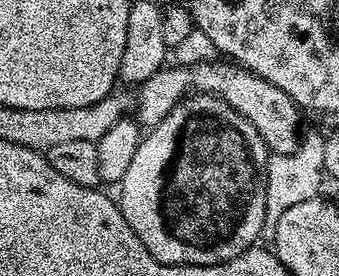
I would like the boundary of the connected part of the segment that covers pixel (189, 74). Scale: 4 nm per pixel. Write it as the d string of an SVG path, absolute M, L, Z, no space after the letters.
M210 59L194 65L178 64L174 68L161 69L136 90L137 114L135 117L142 126L158 125L177 106L177 102L188 97L190 93L213 93L231 107L235 107L235 111L239 111L239 115L243 115L243 119L247 119L251 127L255 127L255 131L259 131L259 135L274 154L292 153L296 150L299 144L297 128L301 125L303 113L279 87L252 73L244 65L238 65L229 59Z

